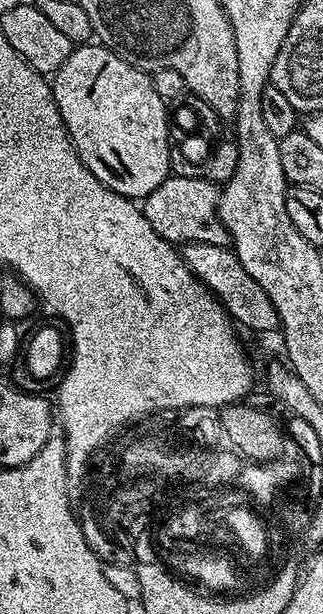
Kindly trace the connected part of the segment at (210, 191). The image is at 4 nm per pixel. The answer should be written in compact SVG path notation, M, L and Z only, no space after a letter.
M168 175L148 197L142 198L141 208L145 219L161 239L171 242L176 247L193 243L213 243L227 245L227 229L219 218L220 186L204 177L176 177Z

